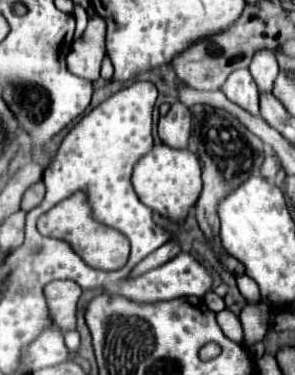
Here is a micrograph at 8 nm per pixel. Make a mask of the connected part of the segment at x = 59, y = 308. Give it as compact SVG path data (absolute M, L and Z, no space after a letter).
M52 281L44 287L50 313L62 331L76 329L76 303L82 289L74 281Z

